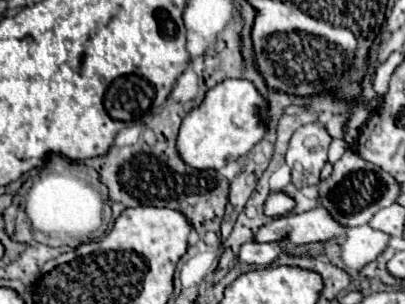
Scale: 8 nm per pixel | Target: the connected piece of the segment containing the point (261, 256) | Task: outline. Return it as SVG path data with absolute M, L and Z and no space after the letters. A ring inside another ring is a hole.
M286 237L274 241L274 243L244 243L242 249L240 249L240 261L246 261L246 263L252 263L252 265L270 265L274 263L276 259L280 259L284 255L284 251L288 249L290 241Z

